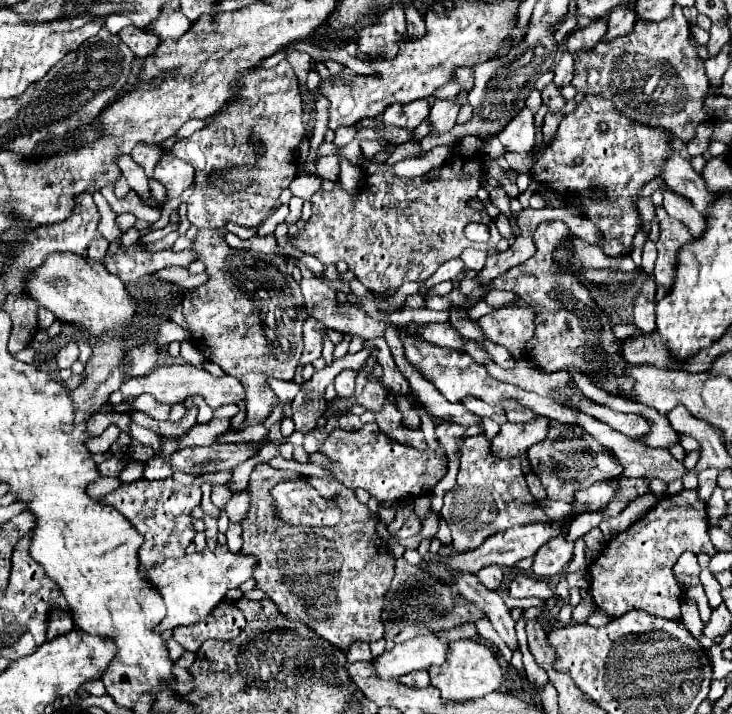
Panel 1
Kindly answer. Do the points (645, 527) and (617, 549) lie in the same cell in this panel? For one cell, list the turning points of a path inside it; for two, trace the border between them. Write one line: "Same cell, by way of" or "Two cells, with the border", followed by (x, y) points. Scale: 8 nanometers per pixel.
Same cell, by way of (636, 545)

